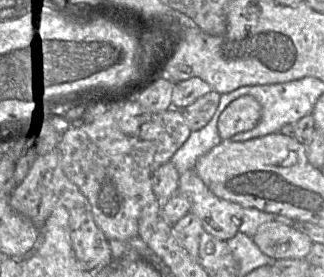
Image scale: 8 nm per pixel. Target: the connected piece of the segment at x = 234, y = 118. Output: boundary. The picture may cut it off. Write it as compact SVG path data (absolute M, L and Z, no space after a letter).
M242 95L223 110L218 119L218 132L222 140L255 128L262 117L259 102L250 95Z

